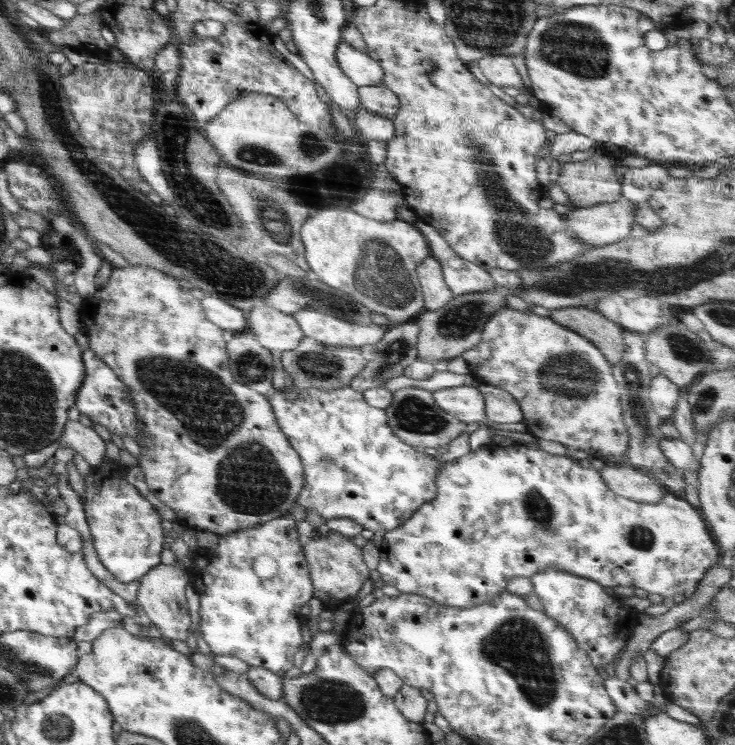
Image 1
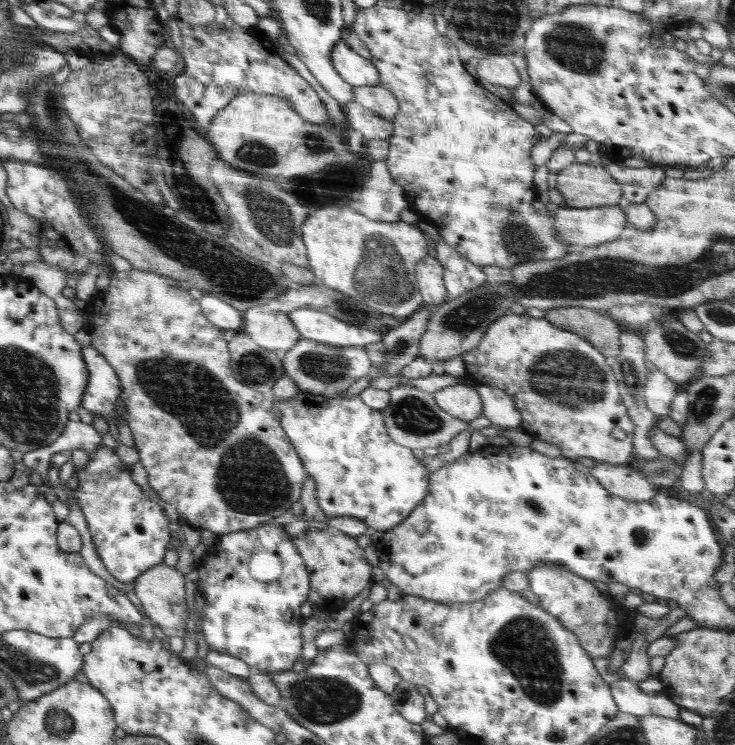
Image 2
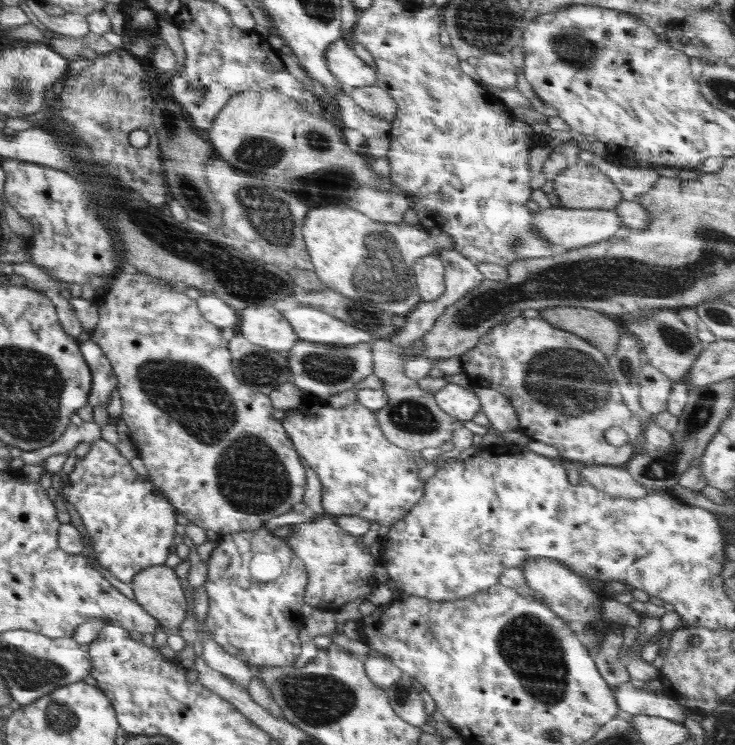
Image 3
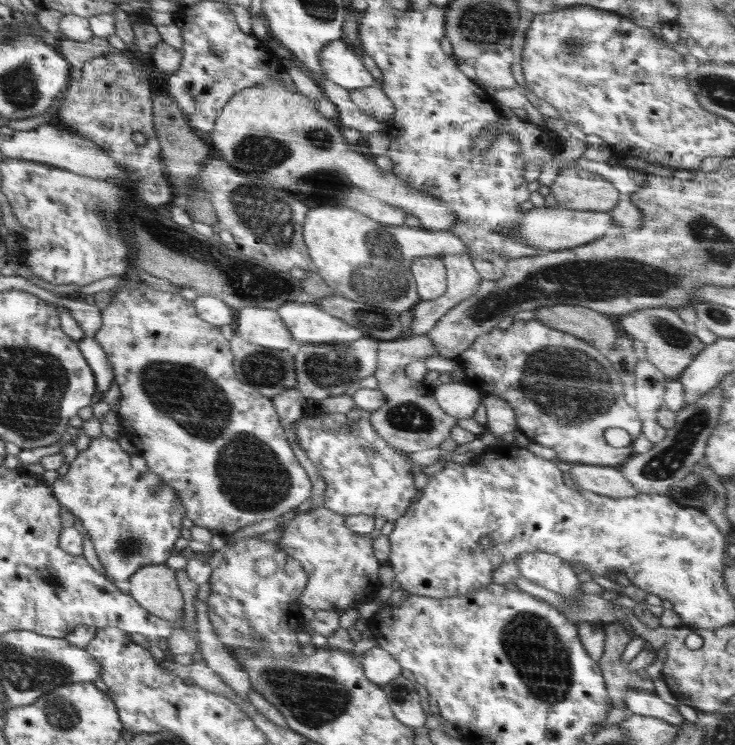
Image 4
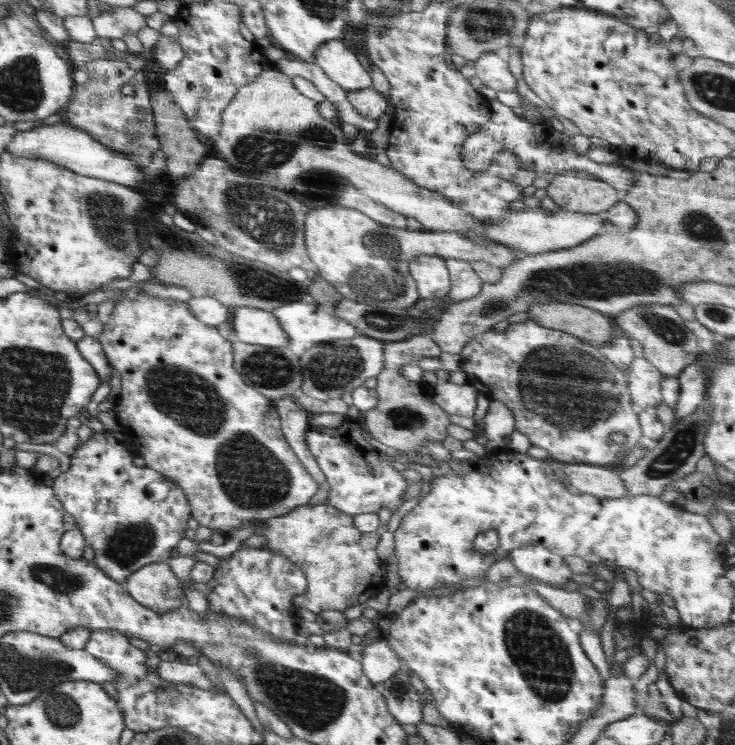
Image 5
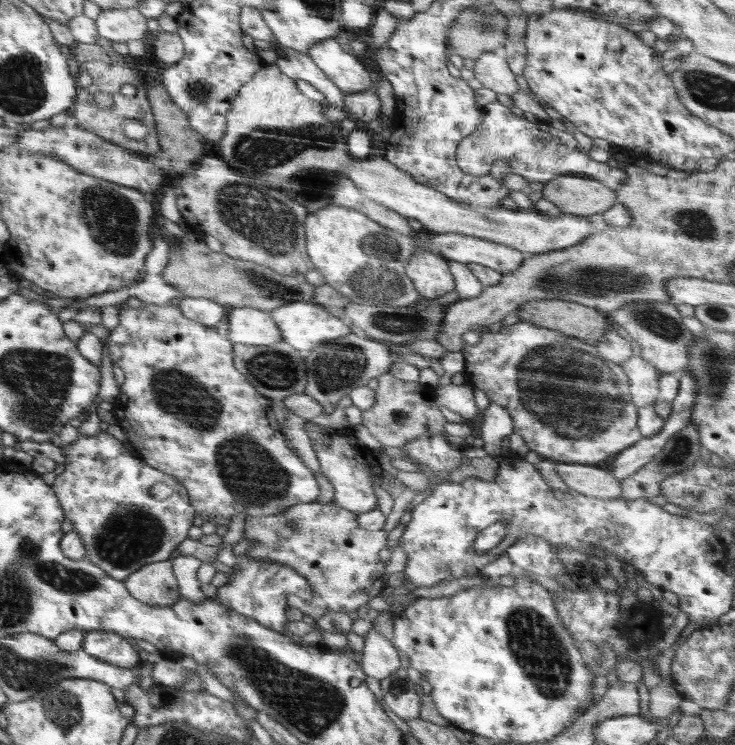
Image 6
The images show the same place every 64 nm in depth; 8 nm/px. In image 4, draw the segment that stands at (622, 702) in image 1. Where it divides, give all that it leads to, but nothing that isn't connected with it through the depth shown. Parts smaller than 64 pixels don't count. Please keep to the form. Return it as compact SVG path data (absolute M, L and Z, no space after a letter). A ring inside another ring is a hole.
M631 685L627 688L624 700L629 714L651 716L674 725L685 721L677 707L674 708L660 699L656 692L653 693L647 686Z

